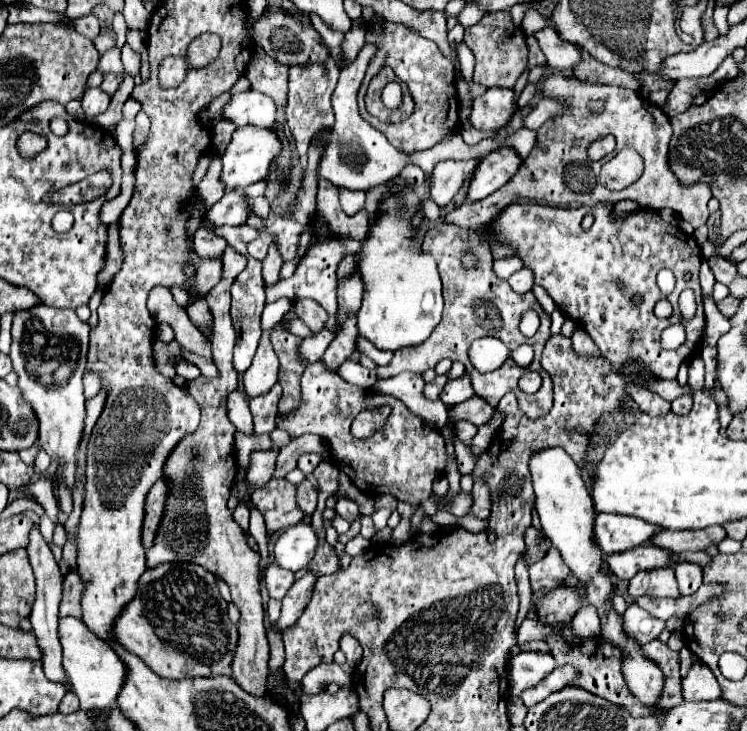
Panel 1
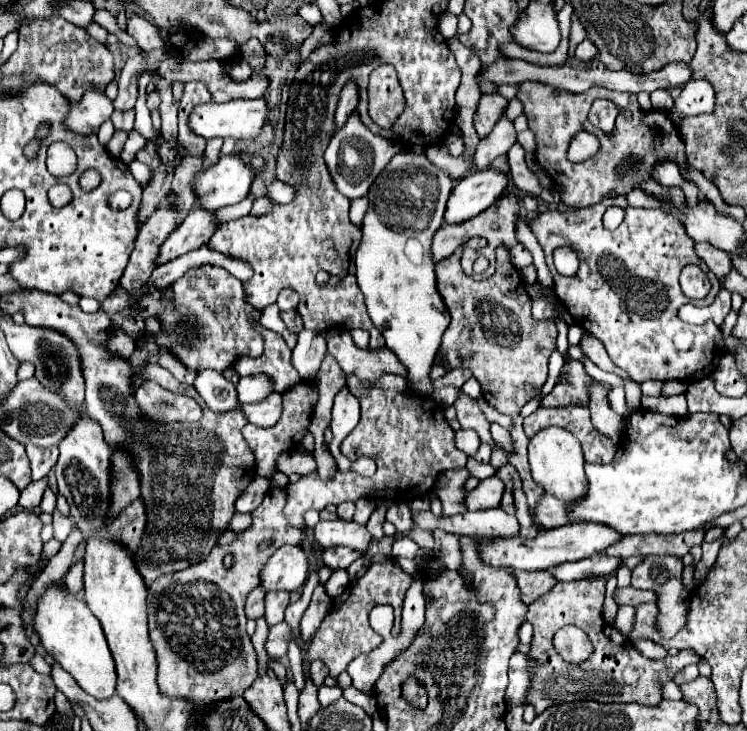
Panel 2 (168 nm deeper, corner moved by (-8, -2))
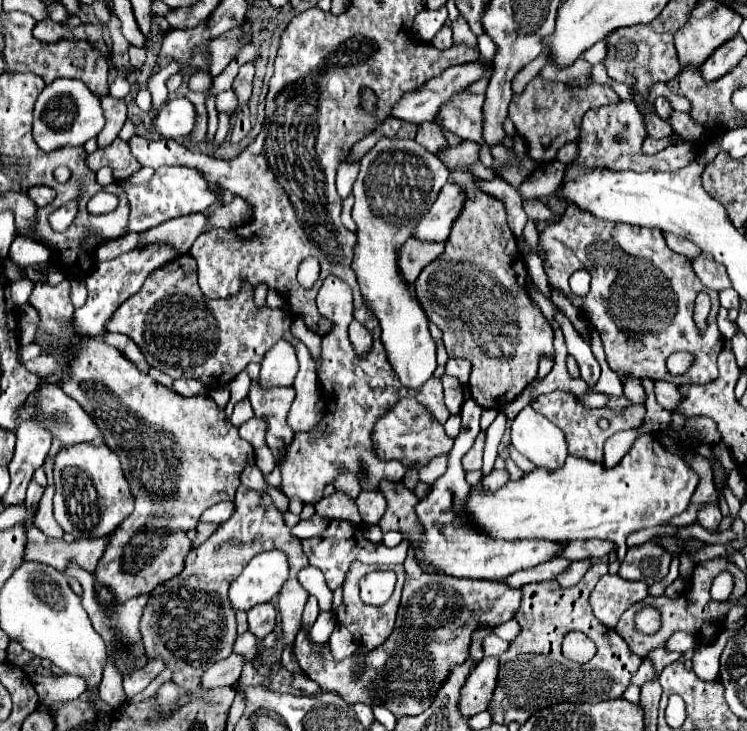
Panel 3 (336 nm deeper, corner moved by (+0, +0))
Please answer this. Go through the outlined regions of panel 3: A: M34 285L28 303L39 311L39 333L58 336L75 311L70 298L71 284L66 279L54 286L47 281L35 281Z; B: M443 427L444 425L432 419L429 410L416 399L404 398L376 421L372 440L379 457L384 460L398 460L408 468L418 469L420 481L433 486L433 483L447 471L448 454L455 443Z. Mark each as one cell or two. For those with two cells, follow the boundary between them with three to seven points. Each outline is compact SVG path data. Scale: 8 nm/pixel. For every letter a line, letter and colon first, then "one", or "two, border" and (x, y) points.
A: one
B: two, border (447, 454), (439, 454), (431, 458), (418, 469)

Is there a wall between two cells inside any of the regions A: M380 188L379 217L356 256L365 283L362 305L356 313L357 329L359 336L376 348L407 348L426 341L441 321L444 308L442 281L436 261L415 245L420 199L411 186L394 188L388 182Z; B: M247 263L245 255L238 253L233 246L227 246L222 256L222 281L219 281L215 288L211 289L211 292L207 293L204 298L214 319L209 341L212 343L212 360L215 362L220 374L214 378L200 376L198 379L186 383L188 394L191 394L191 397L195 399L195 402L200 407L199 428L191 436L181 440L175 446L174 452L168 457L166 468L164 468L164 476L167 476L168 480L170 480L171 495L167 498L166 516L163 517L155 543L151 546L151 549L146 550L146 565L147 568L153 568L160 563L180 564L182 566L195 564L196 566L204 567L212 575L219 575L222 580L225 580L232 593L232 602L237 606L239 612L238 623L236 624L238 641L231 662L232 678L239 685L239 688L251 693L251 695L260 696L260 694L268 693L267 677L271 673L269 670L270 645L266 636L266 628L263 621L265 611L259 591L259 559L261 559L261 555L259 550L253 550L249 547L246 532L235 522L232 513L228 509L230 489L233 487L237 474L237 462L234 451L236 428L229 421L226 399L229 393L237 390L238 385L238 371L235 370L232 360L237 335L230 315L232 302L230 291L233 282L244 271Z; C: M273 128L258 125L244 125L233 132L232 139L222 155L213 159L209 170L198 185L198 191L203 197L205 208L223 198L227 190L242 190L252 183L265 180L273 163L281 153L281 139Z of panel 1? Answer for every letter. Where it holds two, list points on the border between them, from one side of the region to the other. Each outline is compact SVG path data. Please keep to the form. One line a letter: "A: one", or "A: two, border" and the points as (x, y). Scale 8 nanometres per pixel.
A: one
B: one
C: two, border (220, 156), (220, 178), (228, 189)

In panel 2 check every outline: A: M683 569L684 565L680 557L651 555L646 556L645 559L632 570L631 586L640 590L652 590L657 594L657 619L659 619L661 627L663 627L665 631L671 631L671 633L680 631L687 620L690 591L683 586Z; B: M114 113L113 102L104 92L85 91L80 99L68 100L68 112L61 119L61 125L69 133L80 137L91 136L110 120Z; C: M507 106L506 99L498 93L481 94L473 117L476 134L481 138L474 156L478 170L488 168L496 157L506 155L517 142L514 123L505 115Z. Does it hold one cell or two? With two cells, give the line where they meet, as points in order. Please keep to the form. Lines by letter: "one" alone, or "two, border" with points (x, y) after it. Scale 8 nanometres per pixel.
A: one
B: one
C: two, border (504, 109), (490, 131), (481, 138)

